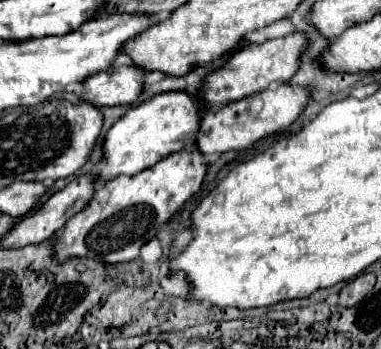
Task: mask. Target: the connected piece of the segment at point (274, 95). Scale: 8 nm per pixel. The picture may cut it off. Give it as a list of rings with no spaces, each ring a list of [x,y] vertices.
[[[281,84],[281,86],[275,86],[275,90],[267,88],[259,94],[247,96],[243,100],[231,102],[221,108],[215,108],[201,118],[199,132],[195,138],[195,148],[205,156],[221,154],[229,150],[243,150],[251,146],[253,142],[257,142],[259,138],[273,134],[281,128],[287,128],[293,120],[297,120],[307,100],[309,100],[309,94],[305,88]]]

